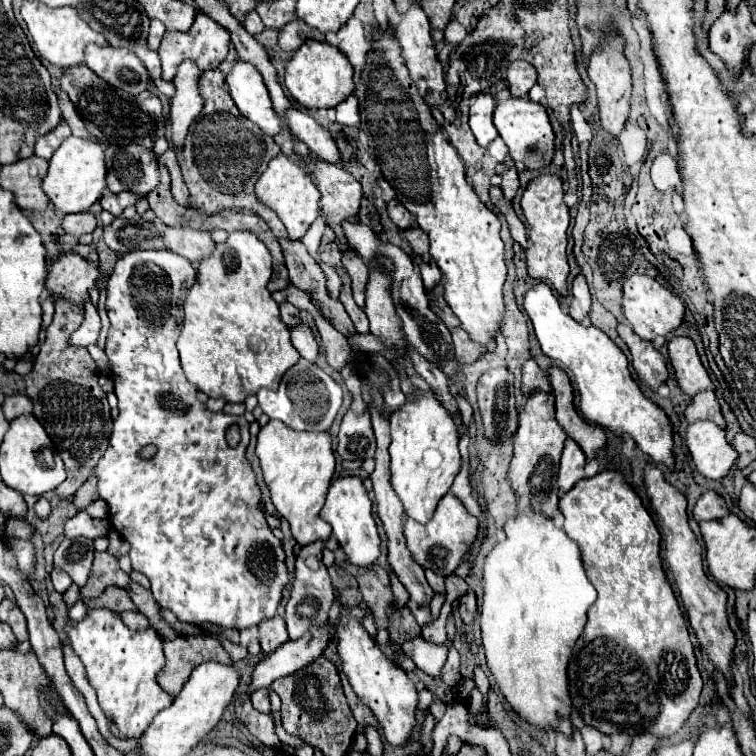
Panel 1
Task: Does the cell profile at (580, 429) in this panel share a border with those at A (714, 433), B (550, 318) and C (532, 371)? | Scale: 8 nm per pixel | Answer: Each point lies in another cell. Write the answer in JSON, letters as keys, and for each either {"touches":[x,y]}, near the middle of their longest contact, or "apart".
{"A":"apart","B":{"touches":[586,418]},"C":{"touches":[550,382]}}

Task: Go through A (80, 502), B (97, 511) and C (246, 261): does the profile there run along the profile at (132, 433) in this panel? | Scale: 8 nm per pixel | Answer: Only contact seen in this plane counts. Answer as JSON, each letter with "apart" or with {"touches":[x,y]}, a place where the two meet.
{"A":{"touches":[96,485]},"B":{"touches":[107,506]},"C":{"touches":[180,331]}}

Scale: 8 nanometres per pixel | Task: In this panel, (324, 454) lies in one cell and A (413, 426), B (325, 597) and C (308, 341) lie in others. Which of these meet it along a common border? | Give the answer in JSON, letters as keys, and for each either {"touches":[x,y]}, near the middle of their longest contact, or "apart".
{"A":"apart","B":{"touches":[317,540]},"C":"apart"}

